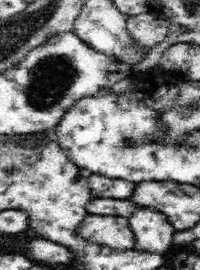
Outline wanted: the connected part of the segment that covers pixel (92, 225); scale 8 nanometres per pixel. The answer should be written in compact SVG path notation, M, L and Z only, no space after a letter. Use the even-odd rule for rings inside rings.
M86 212L74 231L81 240L110 248L113 251L138 248L137 235L131 229L127 217L99 216L99 214Z

